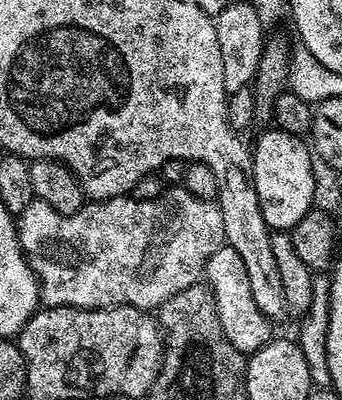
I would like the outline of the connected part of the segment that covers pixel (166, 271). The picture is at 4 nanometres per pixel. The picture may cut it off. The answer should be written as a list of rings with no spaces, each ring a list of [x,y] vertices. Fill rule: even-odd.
[[[172,184],[165,189],[163,194],[154,200],[134,200],[131,196],[119,198],[106,198],[85,204],[78,212],[73,214],[59,214],[50,208],[50,204],[33,200],[28,207],[18,216],[16,227],[20,237],[20,247],[30,264],[30,268],[36,274],[36,280],[40,284],[40,301],[45,307],[50,306],[81,306],[83,310],[99,310],[105,306],[137,306],[139,310],[151,311],[159,308],[170,296],[182,292],[186,288],[197,285],[204,273],[204,266],[210,260],[210,256],[219,246],[225,245],[224,229],[222,228],[222,212],[215,201],[205,200],[194,196],[183,185]]]

